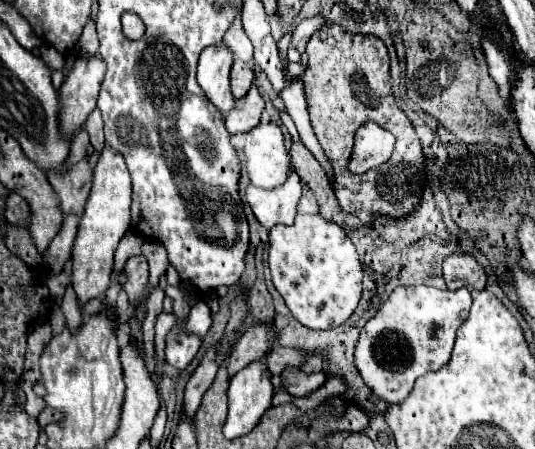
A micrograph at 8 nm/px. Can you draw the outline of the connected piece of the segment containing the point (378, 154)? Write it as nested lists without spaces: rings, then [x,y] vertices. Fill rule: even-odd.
[[[369,120],[355,134],[354,147],[348,161],[348,171],[354,175],[366,173],[368,169],[388,161],[392,155],[392,149],[394,149],[392,133],[388,133],[384,127]],[[360,149],[362,149],[362,159],[356,157],[356,151]]]

